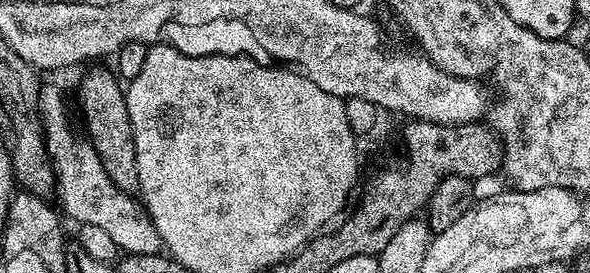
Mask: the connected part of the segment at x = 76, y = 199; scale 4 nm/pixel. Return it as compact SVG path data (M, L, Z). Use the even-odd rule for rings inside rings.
M45 84L41 88L38 112L44 130L44 146L56 172L55 196L60 197L59 208L65 214L68 212L80 225L108 232L125 254L154 255L161 252L164 241L158 235L158 227L154 227L152 217L133 194L119 189L110 175L106 175L106 167L102 167L102 159L87 136L76 134L68 105L64 102L64 93L58 86Z

